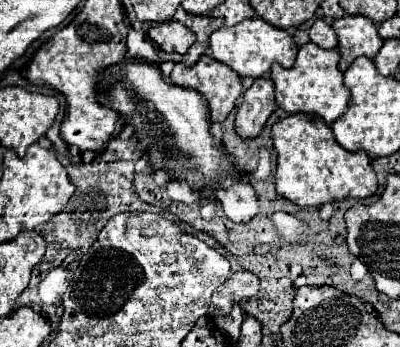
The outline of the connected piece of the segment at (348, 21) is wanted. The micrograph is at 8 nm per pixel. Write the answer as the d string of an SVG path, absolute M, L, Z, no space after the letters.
M345 16L333 20L331 26L339 40L337 50L341 52L341 62L339 62L341 72L345 72L351 66L351 62L359 56L375 58L375 54L383 44L383 40L377 34L375 22L365 16Z

